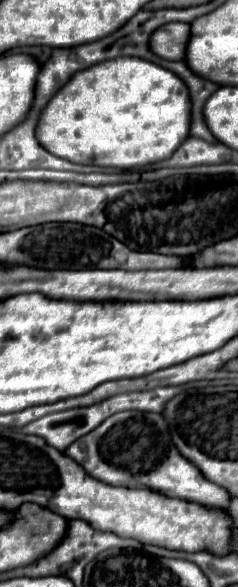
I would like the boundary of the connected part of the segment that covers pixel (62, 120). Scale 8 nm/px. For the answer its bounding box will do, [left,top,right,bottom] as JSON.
[36,56,192,168]

